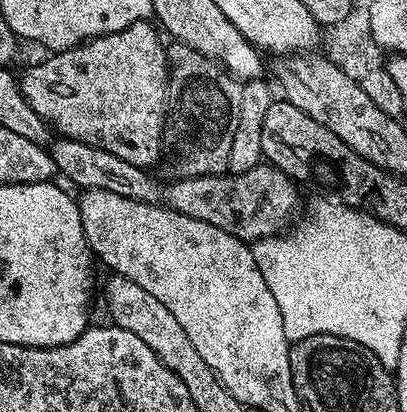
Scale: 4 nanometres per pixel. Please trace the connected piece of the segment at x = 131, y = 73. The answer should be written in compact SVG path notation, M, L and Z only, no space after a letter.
M146 20L133 22L133 26L125 26L125 30L117 30L113 34L94 36L92 40L85 40L73 48L52 51L40 64L35 64L19 80L19 88L25 94L29 106L37 110L42 120L47 121L56 133L62 134L68 140L80 140L89 146L97 146L101 150L109 150L109 154L117 154L117 158L125 158L125 162L133 162L133 166L150 169L165 152L165 125L167 123L167 81L169 79L169 65L167 62L167 49L164 41L159 41L161 32L154 23Z

